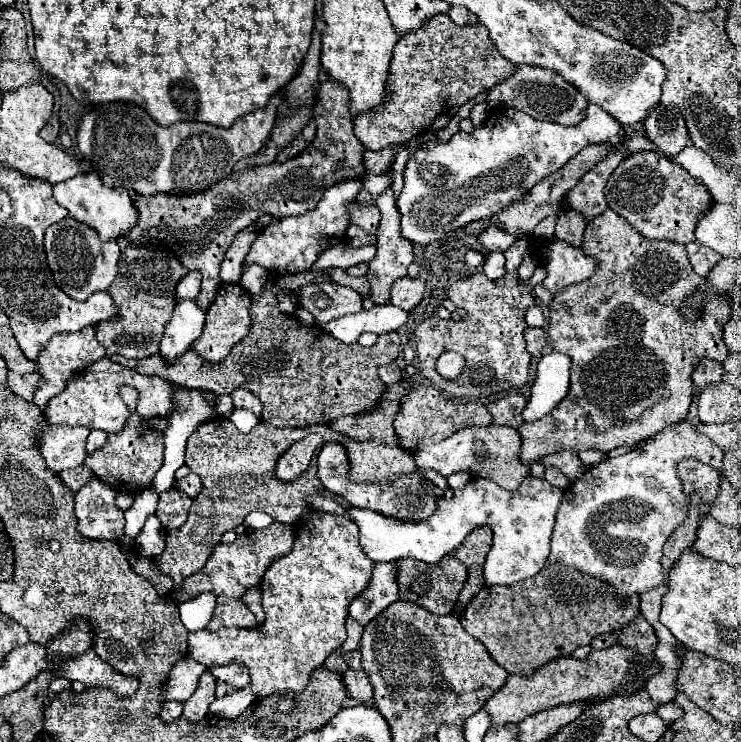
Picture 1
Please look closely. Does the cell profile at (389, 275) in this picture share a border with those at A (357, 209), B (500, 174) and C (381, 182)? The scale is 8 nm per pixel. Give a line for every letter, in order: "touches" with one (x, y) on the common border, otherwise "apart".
A: touches (380, 217)
B: touches (399, 225)
C: touches (382, 191)

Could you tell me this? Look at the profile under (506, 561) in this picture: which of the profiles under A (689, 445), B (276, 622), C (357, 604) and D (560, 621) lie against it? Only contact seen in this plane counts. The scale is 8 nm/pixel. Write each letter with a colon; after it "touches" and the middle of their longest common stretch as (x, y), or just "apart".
A: touches (554, 525)
B: touches (359, 541)
C: touches (384, 561)
D: touches (526, 577)

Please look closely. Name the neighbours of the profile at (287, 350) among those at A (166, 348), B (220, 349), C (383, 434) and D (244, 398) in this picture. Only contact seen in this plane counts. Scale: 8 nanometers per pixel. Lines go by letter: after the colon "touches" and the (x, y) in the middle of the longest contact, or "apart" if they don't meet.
A: touches (179, 356)
B: touches (233, 344)
C: touches (361, 412)
D: touches (254, 394)

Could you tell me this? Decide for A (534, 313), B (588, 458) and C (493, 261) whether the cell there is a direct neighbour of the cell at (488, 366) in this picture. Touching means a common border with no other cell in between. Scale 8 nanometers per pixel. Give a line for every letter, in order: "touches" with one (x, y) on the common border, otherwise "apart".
A: touches (525, 314)
B: apart
C: touches (504, 270)

